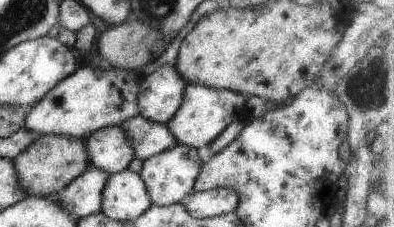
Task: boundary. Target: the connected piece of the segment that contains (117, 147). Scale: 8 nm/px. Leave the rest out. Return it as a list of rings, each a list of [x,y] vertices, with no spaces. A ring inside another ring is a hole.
[[[120,125],[103,127],[85,139],[89,164],[109,171],[109,175],[127,170],[135,158],[131,139]]]

